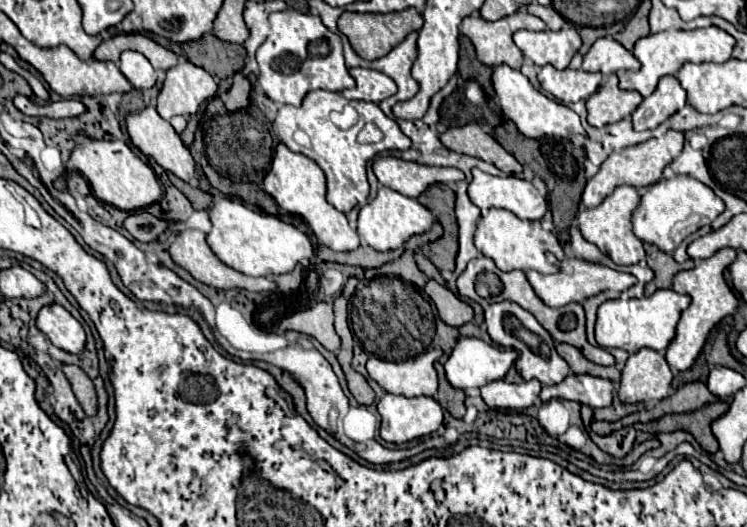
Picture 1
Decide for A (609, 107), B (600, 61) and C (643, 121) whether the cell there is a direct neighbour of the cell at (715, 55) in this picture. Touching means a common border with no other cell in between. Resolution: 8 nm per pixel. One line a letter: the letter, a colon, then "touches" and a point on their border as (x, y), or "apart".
A: touches (628, 89)
B: touches (632, 69)
C: touches (657, 83)

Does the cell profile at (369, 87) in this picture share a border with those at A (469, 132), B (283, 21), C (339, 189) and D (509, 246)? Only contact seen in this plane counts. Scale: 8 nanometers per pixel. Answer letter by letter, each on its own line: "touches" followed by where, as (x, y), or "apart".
A: apart
B: touches (351, 76)
C: touches (369, 101)
D: apart

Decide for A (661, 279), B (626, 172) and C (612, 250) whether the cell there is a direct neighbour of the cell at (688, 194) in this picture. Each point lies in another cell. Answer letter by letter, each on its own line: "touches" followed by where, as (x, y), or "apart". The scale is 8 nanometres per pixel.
A: touches (658, 248)
B: touches (651, 184)
C: touches (631, 222)

